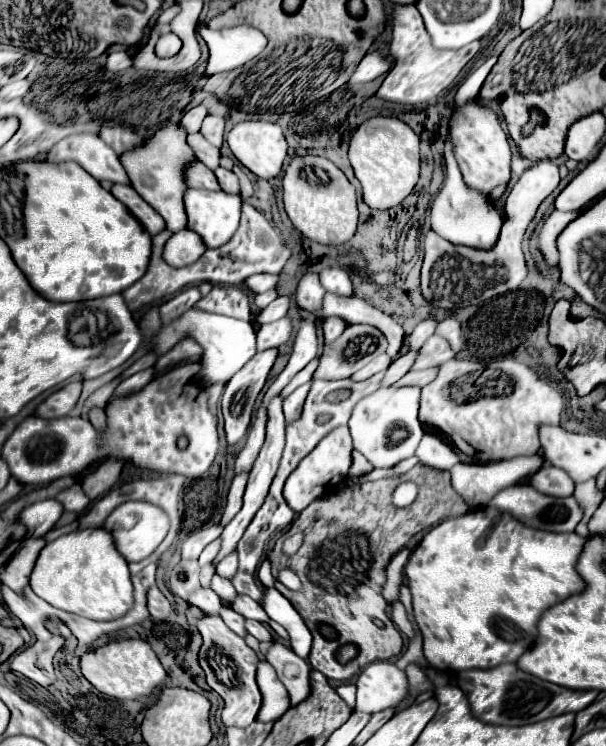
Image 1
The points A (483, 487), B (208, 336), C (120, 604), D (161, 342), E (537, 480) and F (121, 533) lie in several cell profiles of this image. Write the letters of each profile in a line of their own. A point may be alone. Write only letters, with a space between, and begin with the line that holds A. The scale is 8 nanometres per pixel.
A
B D
C
E
F

